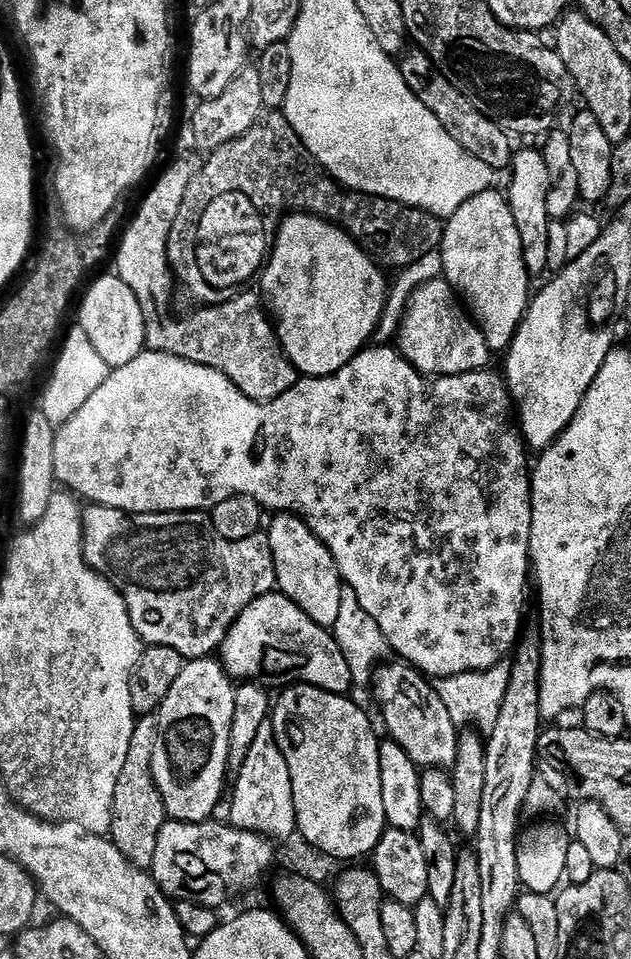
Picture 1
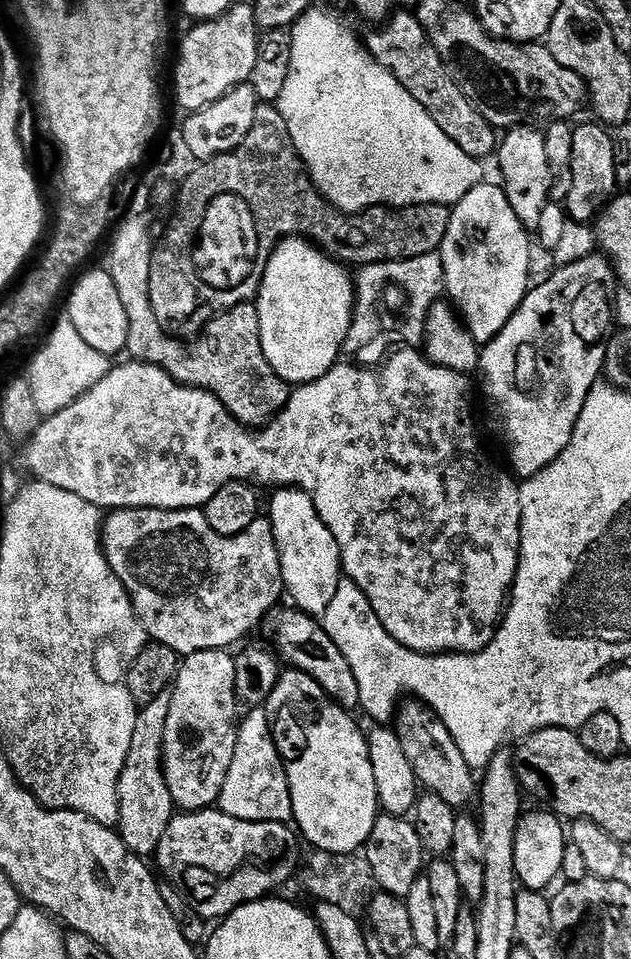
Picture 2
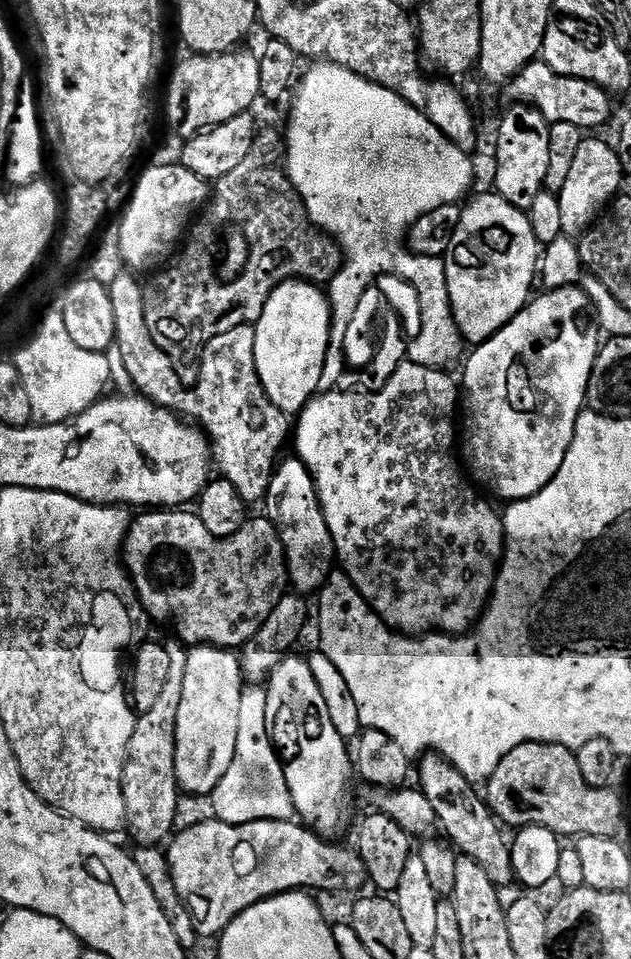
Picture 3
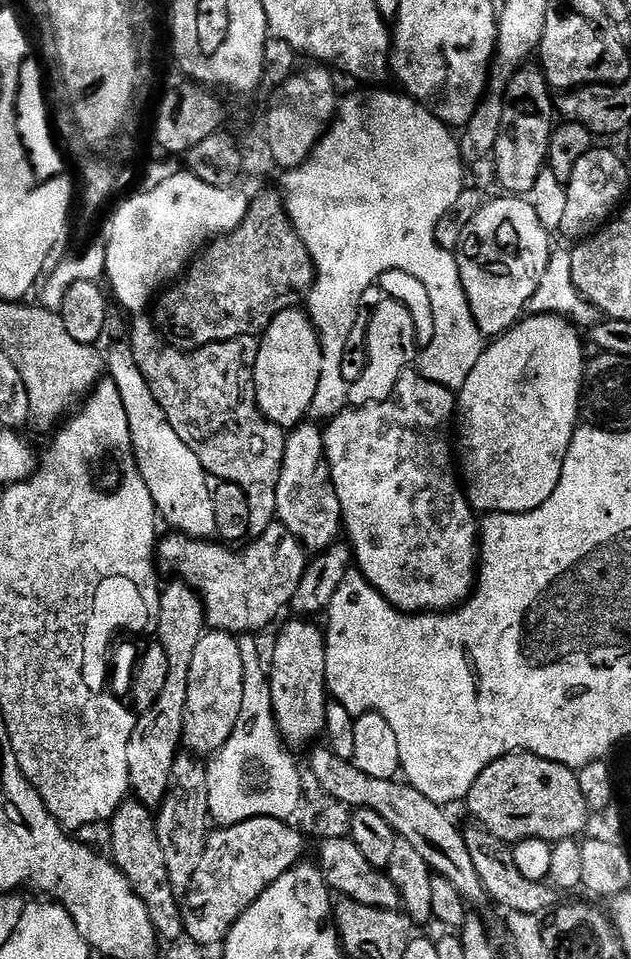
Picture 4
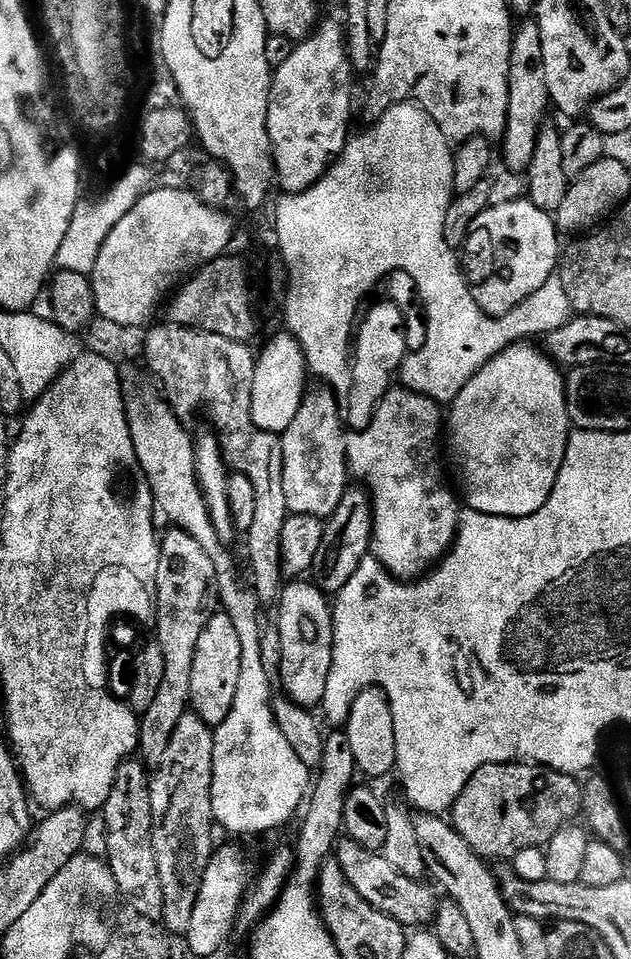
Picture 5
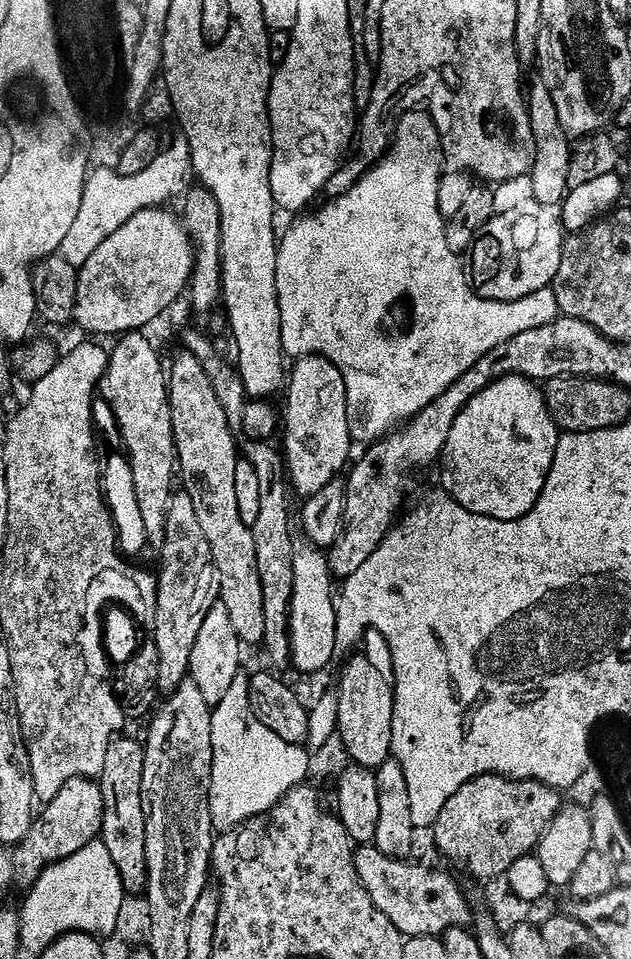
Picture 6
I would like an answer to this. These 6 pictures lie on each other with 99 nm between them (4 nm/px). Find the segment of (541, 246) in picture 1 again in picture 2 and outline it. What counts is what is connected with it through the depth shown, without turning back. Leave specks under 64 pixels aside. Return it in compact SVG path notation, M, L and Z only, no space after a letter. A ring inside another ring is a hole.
M536 126L507 129L498 144L499 156L499 179L510 206L514 206L514 214L518 214L518 222L522 222L529 230L536 230L541 221L542 210L546 209L552 195L552 175L550 161L546 159L544 132Z

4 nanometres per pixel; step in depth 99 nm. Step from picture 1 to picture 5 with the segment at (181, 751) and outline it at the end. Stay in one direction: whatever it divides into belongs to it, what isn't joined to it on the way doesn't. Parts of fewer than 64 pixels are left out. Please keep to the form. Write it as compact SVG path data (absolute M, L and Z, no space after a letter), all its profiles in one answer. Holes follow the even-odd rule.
M214 615L202 630L202 638L198 638L198 646L194 650L194 668L190 670L191 711L213 730L226 722L226 714L230 714L234 706L234 694L238 694L238 674L242 674L242 646L238 642L238 630L234 630L234 622L230 622L228 616Z

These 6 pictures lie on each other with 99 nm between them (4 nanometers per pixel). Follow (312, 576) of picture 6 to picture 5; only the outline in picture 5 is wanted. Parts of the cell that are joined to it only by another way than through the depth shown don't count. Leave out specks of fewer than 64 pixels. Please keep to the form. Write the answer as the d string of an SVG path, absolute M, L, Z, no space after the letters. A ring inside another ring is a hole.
M304 578L285 583L280 589L276 612L276 632L280 635L280 680L284 683L283 695L312 710L323 701L326 694L326 678L330 678L334 630L332 629L332 604L321 588Z

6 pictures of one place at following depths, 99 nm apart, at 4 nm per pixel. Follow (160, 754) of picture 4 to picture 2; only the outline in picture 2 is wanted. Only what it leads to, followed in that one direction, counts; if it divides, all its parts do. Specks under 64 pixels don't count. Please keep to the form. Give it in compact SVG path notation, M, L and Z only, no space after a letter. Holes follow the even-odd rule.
M165 694L139 709L134 738L130 738L130 754L126 754L118 782L118 831L126 847L141 858L155 857L162 834L166 834L166 826L170 826L174 815L174 801L164 777L164 735L171 701L171 695Z

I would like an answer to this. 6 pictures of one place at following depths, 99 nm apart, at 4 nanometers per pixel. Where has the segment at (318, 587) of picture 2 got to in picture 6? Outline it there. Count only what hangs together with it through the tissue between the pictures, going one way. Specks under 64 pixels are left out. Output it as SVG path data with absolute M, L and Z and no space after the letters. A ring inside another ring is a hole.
M301 356L293 364L296 365L293 368L291 365L290 379L286 384L288 409L282 412L283 451L291 487L297 488L302 497L309 498L345 471L354 441L348 429L346 382L338 366L324 356Z

